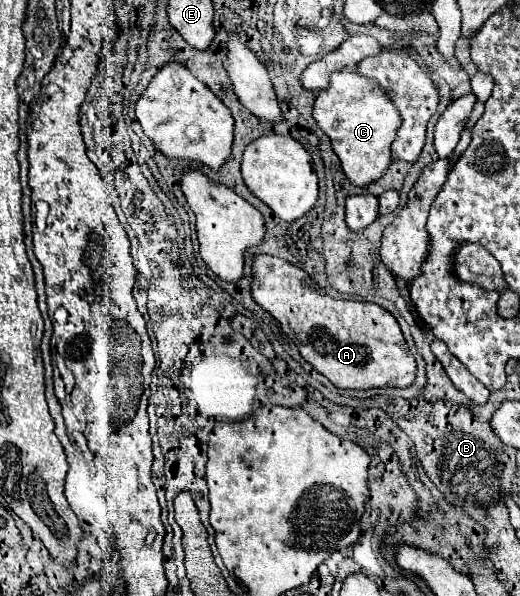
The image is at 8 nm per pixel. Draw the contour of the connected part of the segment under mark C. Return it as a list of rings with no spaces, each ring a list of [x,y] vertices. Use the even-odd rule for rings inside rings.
[[[357,72],[333,74],[329,84],[315,96],[313,118],[329,136],[341,170],[351,184],[367,186],[385,174],[391,164],[391,142],[401,126],[401,116],[377,82],[369,82],[369,78],[361,78]]]

